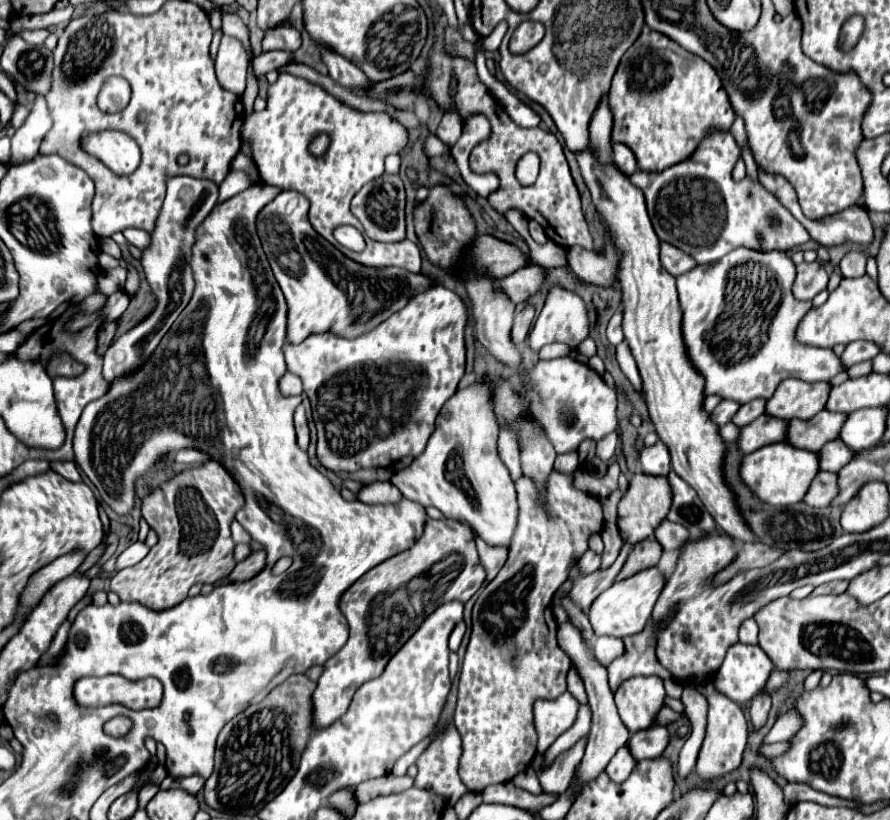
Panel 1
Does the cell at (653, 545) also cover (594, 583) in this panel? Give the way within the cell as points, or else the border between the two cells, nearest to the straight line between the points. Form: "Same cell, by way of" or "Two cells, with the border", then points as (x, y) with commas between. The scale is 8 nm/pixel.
Two cells, with the border (616, 581), (617, 576), (623, 569), (626, 559), (628, 558), (630, 551), (632, 550), (632, 545)

